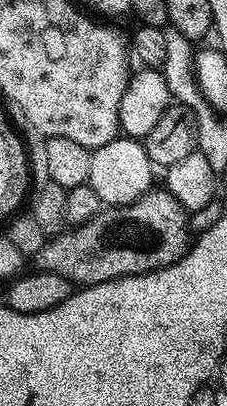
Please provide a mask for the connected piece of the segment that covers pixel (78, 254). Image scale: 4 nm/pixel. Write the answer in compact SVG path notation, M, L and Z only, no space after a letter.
M153 188L136 202L128 206L105 209L97 218L85 226L61 232L44 246L40 258L43 269L54 272L81 287L93 286L99 282L109 282L115 278L125 278L131 274L145 274L151 270L160 270L184 257L184 251L190 245L189 215L167 189Z

